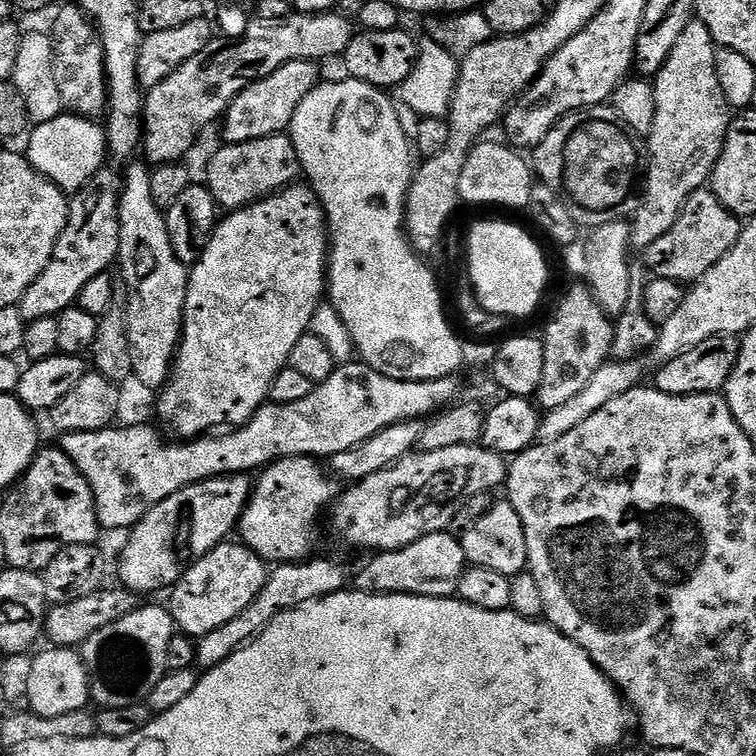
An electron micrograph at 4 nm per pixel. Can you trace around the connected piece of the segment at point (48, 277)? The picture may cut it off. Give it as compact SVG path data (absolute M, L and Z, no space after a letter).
M99 170L71 197L68 221L54 246L54 254L46 270L34 278L20 299L18 307L25 322L60 316L62 310L76 304L78 294L82 294L82 289L93 278L98 278L98 274L109 271L117 263L120 254L120 191L123 181L119 173L109 170Z

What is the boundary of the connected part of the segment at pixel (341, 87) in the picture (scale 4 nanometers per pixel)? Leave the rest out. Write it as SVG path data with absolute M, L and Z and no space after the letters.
M343 78L333 84L317 84L302 106L294 110L290 135L298 150L300 167L305 177L309 176L310 187L324 205L328 226L336 236L401 236L406 232L406 209L408 191L412 185L414 148L410 136L400 125L397 105L387 91L370 86L361 80Z

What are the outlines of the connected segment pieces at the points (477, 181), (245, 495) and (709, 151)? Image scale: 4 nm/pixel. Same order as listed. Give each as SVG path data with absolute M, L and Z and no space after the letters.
M479 141L470 151L460 177L461 201L468 204L497 204L500 208L524 208L531 205L536 178L529 161L519 151L502 142Z
M233 474L231 476L217 476L214 480L204 480L201 484L191 484L158 502L145 514L139 522L127 533L128 541L120 552L120 580L123 587L131 592L145 594L144 592L160 592L171 590L176 583L186 574L186 570L194 562L198 562L210 550L225 543L228 536L237 531L240 515L252 497L254 484L247 475Z
M694 18L686 26L686 30L682 30L678 42L674 42L674 50L670 50L666 62L654 77L656 114L654 126L646 137L648 182L644 186L644 196L640 199L638 210L630 220L633 249L647 250L654 246L654 242L658 242L658 238L663 238L669 230L674 230L674 222L678 222L688 199L701 191L712 179L712 171L722 154L728 128L733 121L733 117L728 116L730 107L715 69L717 49L716 39L712 37L710 30L699 18Z

